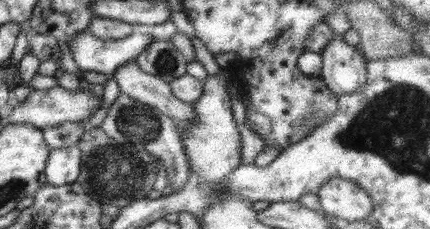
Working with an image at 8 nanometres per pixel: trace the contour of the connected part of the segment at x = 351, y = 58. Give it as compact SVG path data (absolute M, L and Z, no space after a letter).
M335 36L321 52L320 74L336 95L354 93L366 83L367 60L357 46L348 45L343 36Z

